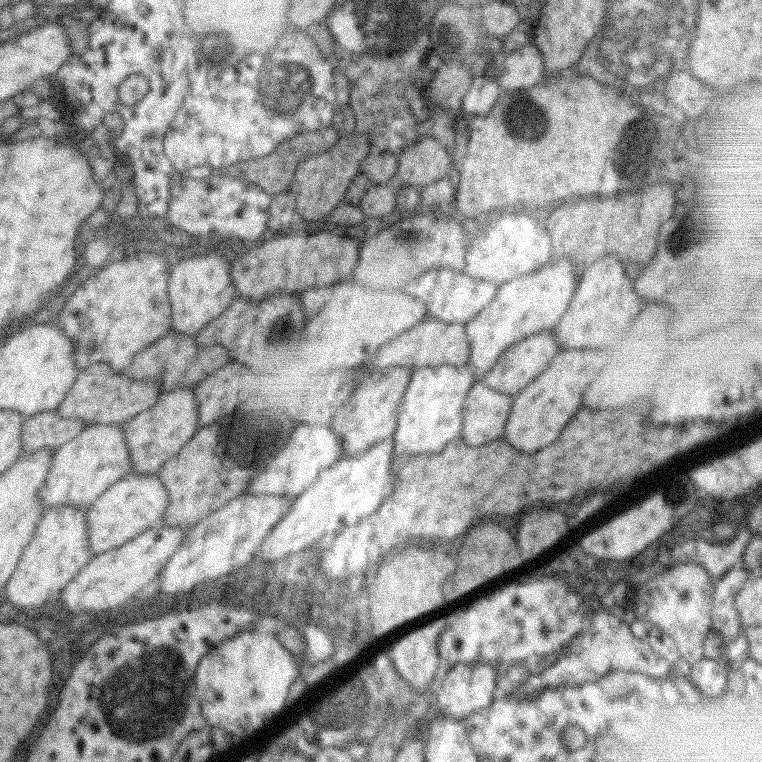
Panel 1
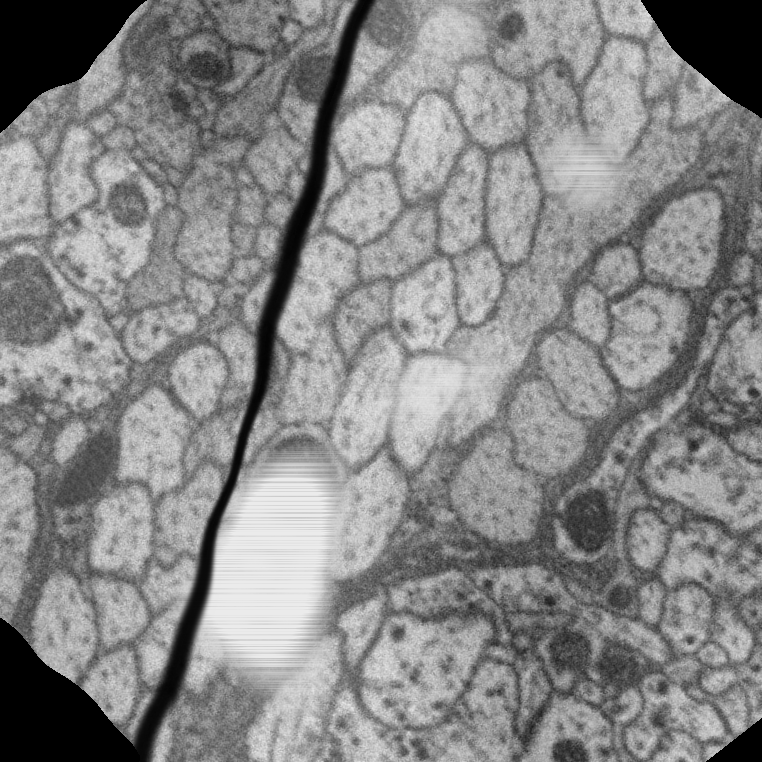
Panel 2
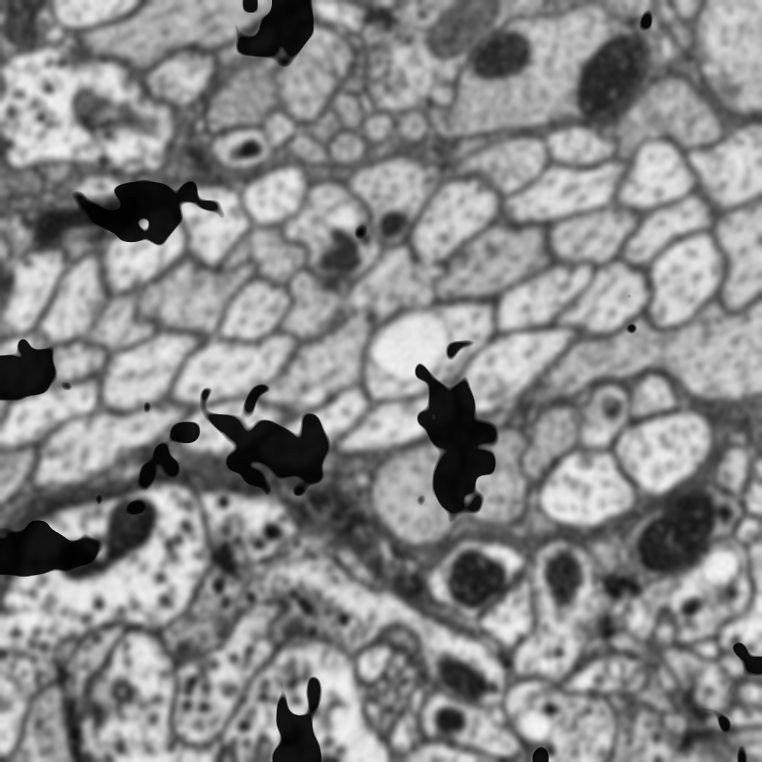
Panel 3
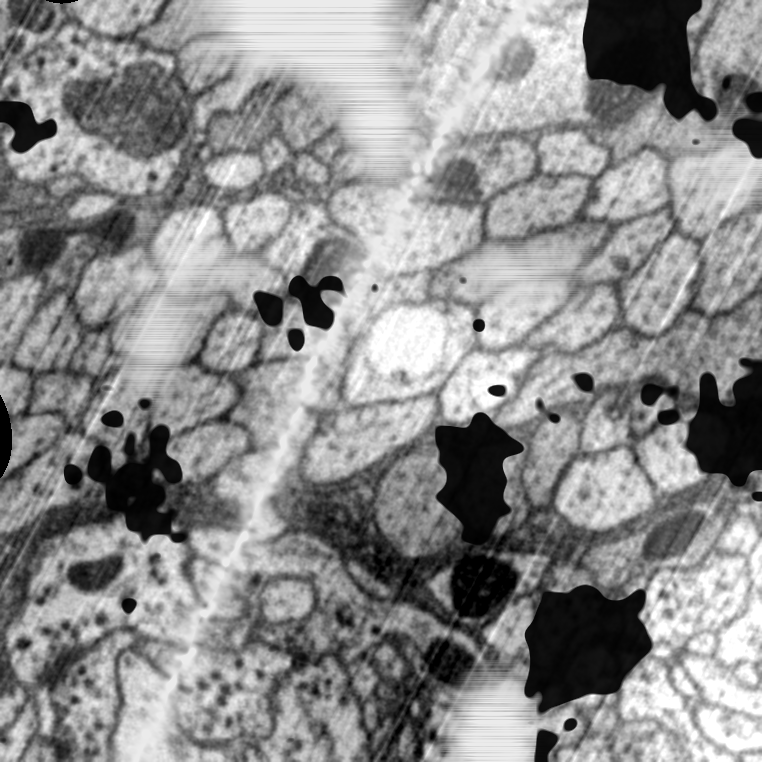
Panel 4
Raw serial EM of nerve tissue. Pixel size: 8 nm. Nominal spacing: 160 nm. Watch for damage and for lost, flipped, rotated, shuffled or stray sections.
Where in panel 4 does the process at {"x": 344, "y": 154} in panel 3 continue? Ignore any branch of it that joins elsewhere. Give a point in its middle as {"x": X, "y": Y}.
{"x": 347, "y": 166}

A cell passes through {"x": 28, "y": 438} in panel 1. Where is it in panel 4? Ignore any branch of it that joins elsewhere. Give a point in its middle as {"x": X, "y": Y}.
{"x": 96, "y": 356}

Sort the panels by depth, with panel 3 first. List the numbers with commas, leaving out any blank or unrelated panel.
3, 4, 2, 1

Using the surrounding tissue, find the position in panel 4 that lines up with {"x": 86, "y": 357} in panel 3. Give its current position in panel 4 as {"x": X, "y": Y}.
{"x": 82, "y": 365}

